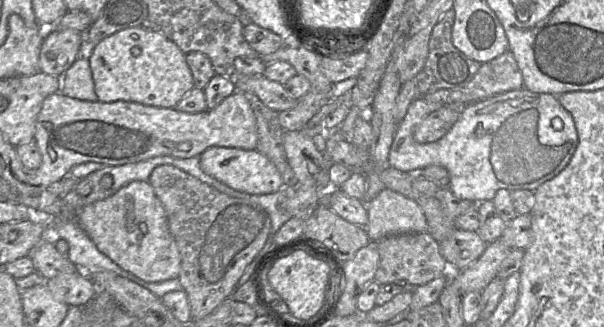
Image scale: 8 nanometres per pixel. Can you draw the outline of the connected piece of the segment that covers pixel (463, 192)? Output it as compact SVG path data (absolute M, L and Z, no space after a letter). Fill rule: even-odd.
M527 89L511 90L485 100L468 104L458 120L439 140L420 144L413 137L416 126L443 104L431 103L423 97L412 101L404 119L398 124L389 152L389 165L406 173L418 173L430 165L446 168L450 175L449 189L460 198L479 204L492 200L499 189L535 191L542 183L558 175L571 160L578 145L578 134L572 115L561 105L558 96L534 93Z

